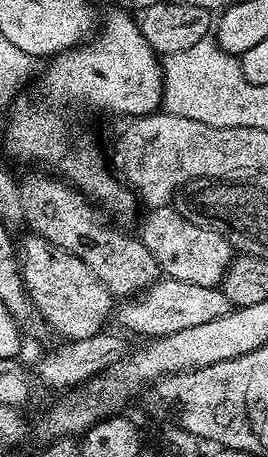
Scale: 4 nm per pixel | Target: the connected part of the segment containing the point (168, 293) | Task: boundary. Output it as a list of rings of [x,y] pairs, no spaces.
[[[160,278],[159,282],[148,287],[146,291],[120,302],[117,307],[117,319],[127,331],[142,337],[154,337],[177,333],[180,329],[189,329],[192,325],[202,325],[217,317],[225,317],[232,311],[229,297],[218,286],[186,284],[185,281]]]

